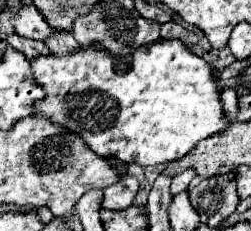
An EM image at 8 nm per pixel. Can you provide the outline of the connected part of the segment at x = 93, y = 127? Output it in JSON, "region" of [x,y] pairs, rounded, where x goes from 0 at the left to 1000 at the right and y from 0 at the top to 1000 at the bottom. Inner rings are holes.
{"region":[[[681,169],[570,195],[514,247],[514,273],[506,307],[458,299],[450,247],[418,229],[402,195],[259,247],[147,247],[124,264],[124,299],[139,351],[195,403],[179,437],[147,446],[147,498],[195,506],[211,532],[243,550],[259,541],[259,558],[291,558],[386,671],[466,680],[498,706],[554,714],[705,697],[737,680],[785,610],[912,558],[912,515],[896,506],[880,437],[880,377],[857,351],[841,281],[761,229],[721,177]]]}

